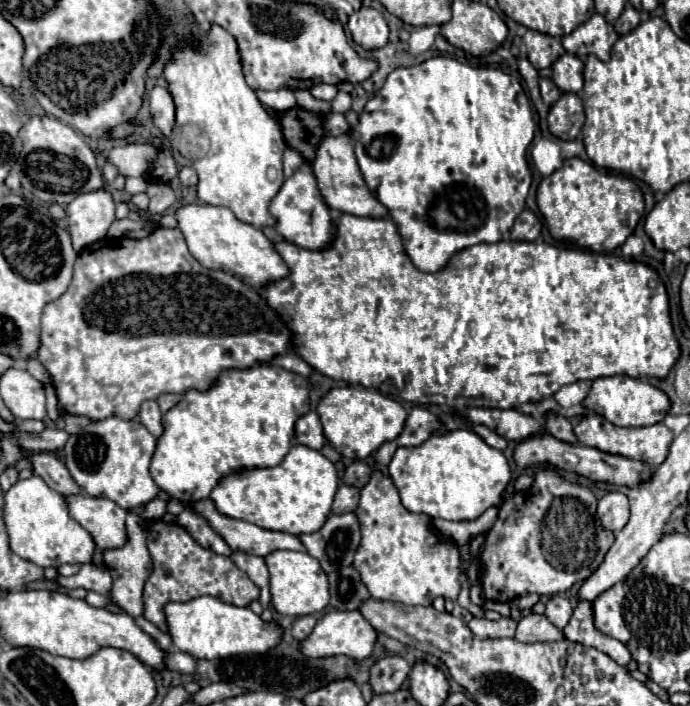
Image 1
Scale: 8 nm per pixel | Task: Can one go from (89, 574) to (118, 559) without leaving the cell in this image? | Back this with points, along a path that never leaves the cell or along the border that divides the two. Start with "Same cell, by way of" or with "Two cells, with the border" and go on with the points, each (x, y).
Two cells, with the border (88, 591), (95, 591), (105, 595), (111, 589), (112, 576), (104, 564)

